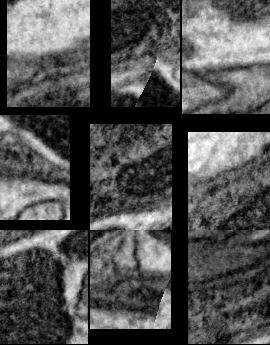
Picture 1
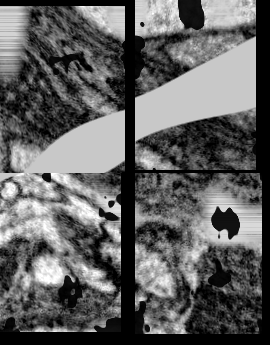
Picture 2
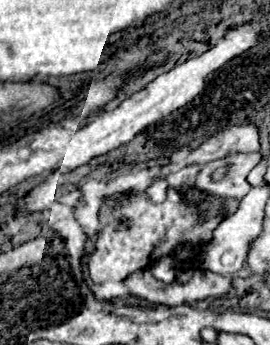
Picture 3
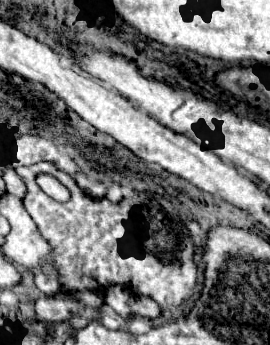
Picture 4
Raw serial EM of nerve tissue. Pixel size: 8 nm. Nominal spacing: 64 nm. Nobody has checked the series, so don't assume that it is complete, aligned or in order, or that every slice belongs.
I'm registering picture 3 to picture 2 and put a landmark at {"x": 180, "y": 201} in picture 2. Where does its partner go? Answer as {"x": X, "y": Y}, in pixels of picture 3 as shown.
{"x": 96, "y": 177}

